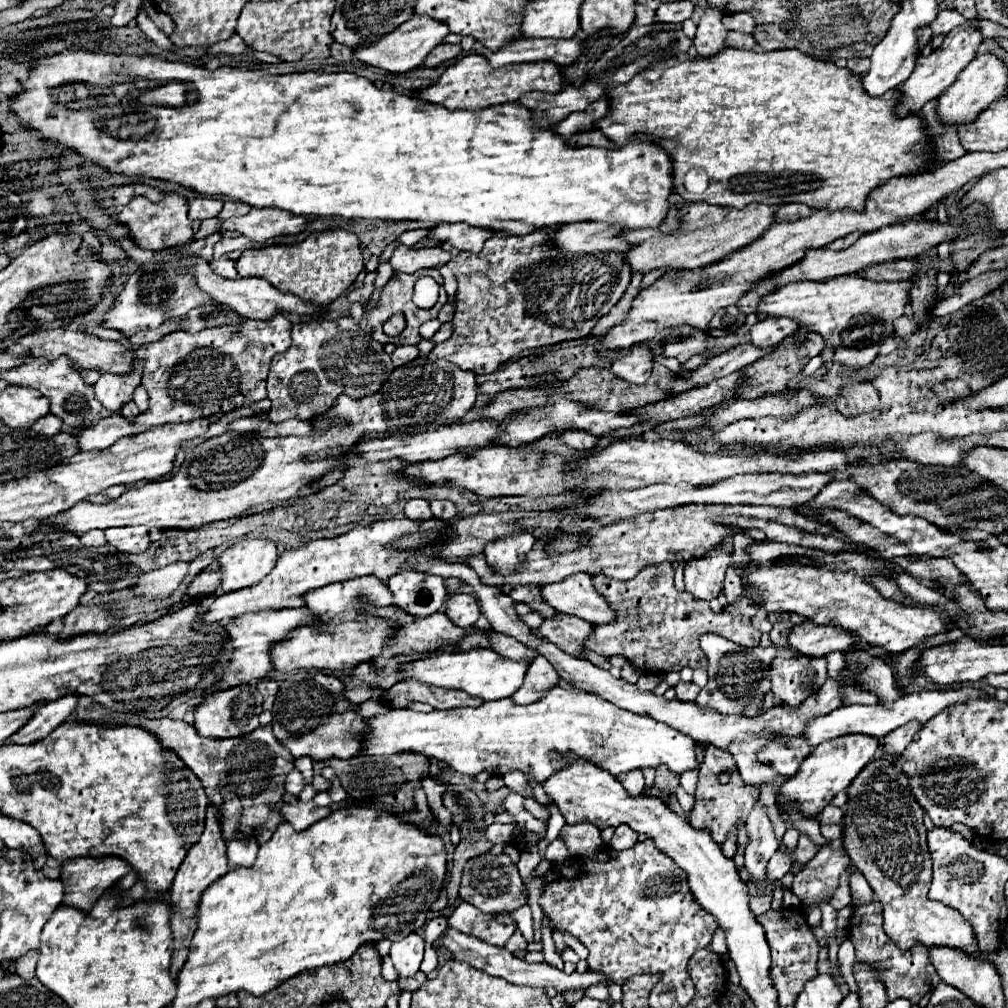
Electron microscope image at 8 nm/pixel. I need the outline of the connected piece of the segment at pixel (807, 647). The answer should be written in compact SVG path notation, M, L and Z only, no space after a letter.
M804 621L792 631L790 643L808 657L826 657L832 651L848 651L854 643L854 635L834 625Z

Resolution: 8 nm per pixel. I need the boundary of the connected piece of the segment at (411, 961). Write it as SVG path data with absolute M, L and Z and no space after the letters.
M410 933L398 943L392 943L390 957L394 961L394 967L402 977L414 977L418 973L420 963L424 955L424 939L418 933Z

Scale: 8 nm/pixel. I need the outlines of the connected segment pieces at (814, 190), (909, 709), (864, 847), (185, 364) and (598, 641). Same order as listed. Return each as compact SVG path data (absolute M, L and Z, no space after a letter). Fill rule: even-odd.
M724 47L720 53L712 57L694 57L694 59L666 59L662 63L654 63L646 67L642 73L636 73L634 79L626 85L610 85L606 89L606 97L610 101L608 113L594 121L594 129L600 129L618 149L624 147L632 139L648 141L658 147L662 147L672 161L672 179L674 187L672 191L678 193L684 201L696 203L696 201L706 201L710 205L722 205L722 207L734 207L734 209L744 209L750 203L766 203L766 205L784 205L784 203L806 203L812 209L844 209L844 207L854 207L854 209L864 209L864 201L868 193L882 181L888 181L892 177L904 177L916 171L924 171L932 163L930 155L930 141L926 137L924 121L920 115L916 117L906 117L906 119L894 119L894 105L898 101L898 91L886 93L882 97L866 97L862 93L862 77L854 77L848 69L836 67L836 63L826 63L822 59L814 59L802 51L794 49L784 49L784 51L742 51L742 49L732 49ZM688 169L704 169L710 177L710 185L702 195L688 193L684 187L684 175Z
M960 687L960 689L936 689L936 691L918 691L918 693L908 693L906 697L900 697L892 707L884 707L884 705L844 705L842 709L836 709L834 713L828 713L826 717L816 717L814 721L810 721L810 725L806 727L806 741L810 745L820 745L822 741L830 741L842 735L850 735L850 733L862 733L862 735L870 735L870 737L884 737L890 731L898 729L900 725L906 725L908 721L918 721L920 725L930 721L932 717L936 717L938 713L942 713L944 709L950 709L956 703L966 703L968 699L976 699L976 697L988 697L984 691L972 689L972 687Z
M880 757L862 769L862 773L848 787L848 791L850 791L850 801L846 805L848 809L842 821L844 845L852 859L852 865L866 877L876 899L884 907L884 929L888 937L902 951L908 951L914 945L924 945L924 947L954 947L968 955L976 955L978 943L972 925L948 905L928 899L928 885L932 881L932 863L930 863L930 853L926 843L926 827L922 821L924 809L918 805L918 801L914 801L906 775L900 773L896 763Z
M276 315L270 321L244 319L240 327L240 333L226 325L198 333L178 331L158 343L138 347L136 353L144 359L142 385L150 395L150 409L138 415L134 423L128 423L122 415L110 415L100 419L98 425L78 429L78 449L104 451L118 439L144 433L152 427L230 413L264 399L270 361L276 353L284 353L290 347L292 323L284 315Z
M668 561L640 569L638 575L630 581L594 575L592 583L618 617L614 623L594 625L590 641L586 641L586 649L604 657L624 655L638 669L646 669L650 673L668 673L680 671L682 667L706 667L706 655L698 647L698 637L702 633L716 633L730 639L732 631L730 641L742 647L746 647L746 641L748 647L756 647L760 643L760 631L752 627L748 617L714 613L708 603L694 599L688 601L690 593L680 593L674 587L674 569Z

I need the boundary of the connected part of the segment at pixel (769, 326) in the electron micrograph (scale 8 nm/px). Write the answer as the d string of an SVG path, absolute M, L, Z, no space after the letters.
M766 317L762 321L758 321L752 329L750 329L750 337L752 343L756 347L770 347L780 343L782 339L790 337L792 333L796 333L800 329L800 321L796 319L786 319L786 317Z

